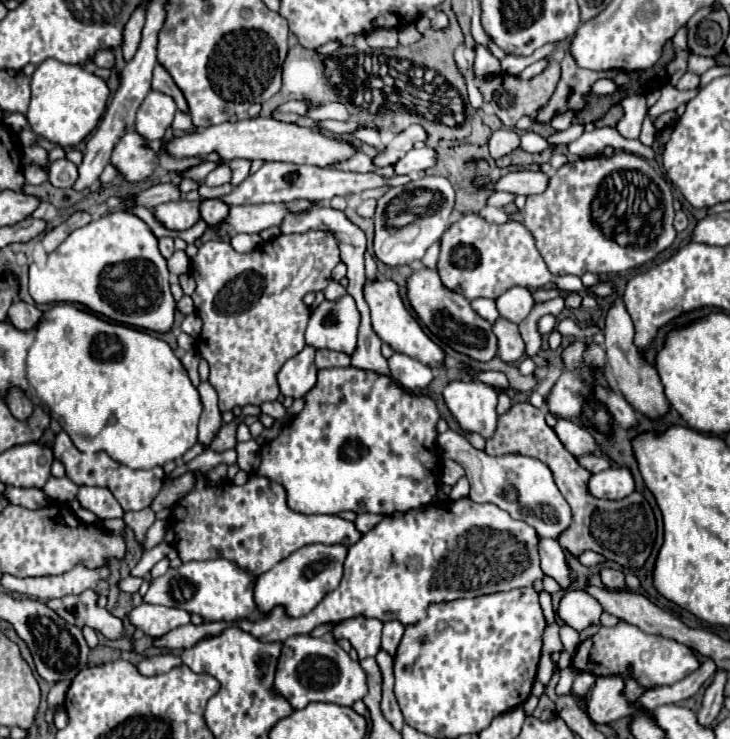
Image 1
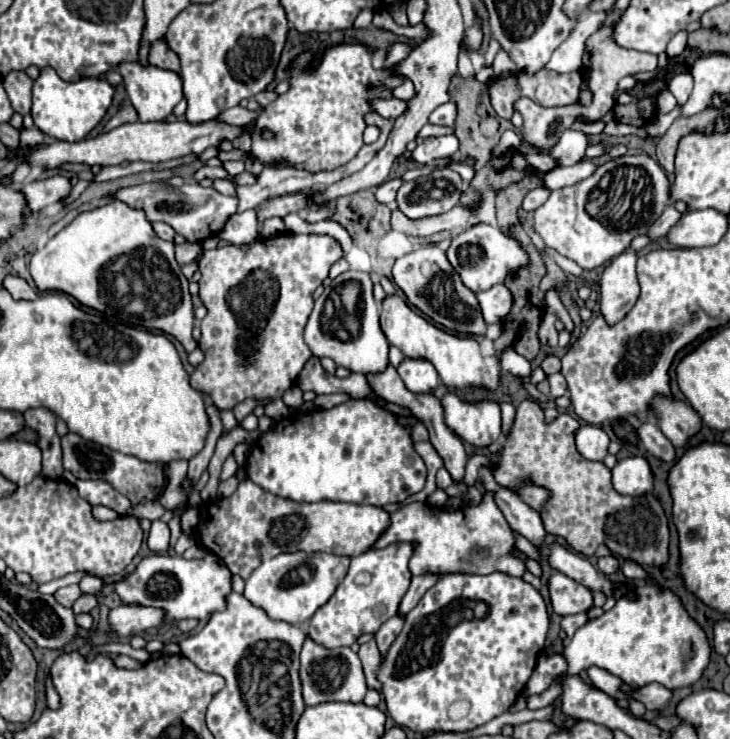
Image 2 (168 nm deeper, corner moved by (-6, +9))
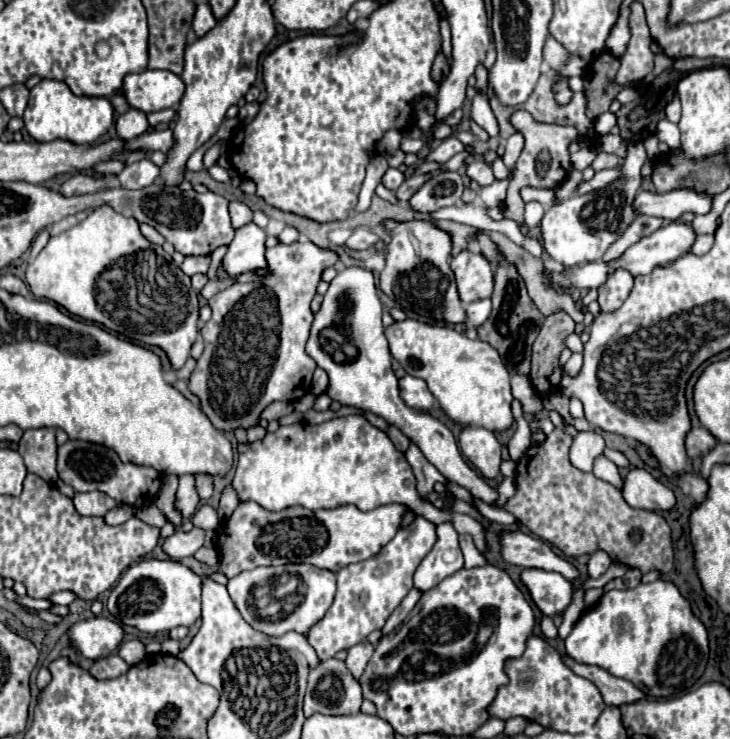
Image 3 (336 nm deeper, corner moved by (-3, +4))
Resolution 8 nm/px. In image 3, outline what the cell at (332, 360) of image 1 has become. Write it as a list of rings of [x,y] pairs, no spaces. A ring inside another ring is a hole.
[[[316,368],[314,378],[312,378],[312,388],[310,388],[310,392],[316,394],[316,396],[320,396],[320,394],[326,390],[326,386],[328,386],[328,376],[326,376],[326,372],[320,370],[320,368]]]

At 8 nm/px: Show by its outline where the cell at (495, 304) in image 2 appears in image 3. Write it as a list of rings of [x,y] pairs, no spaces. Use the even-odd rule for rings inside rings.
[[[484,298],[484,300],[476,300],[472,304],[466,306],[466,318],[472,326],[482,326],[486,320],[488,320],[488,314],[492,310],[492,304],[490,304],[490,298]]]

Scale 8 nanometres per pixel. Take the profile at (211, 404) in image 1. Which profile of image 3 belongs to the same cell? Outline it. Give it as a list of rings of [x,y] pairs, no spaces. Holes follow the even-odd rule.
[[[180,476],[180,486],[174,500],[174,510],[182,516],[182,520],[188,520],[198,510],[198,494],[194,490],[194,476]]]

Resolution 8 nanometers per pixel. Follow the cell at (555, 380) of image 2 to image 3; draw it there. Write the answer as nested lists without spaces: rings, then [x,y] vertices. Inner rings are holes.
[[[556,428],[544,444],[528,448],[516,466],[518,490],[504,504],[504,510],[514,514],[532,534],[562,550],[564,556],[578,558],[604,550],[614,562],[630,568],[670,572],[674,548],[666,520],[656,512],[628,506],[612,484],[574,468],[568,460],[570,444],[572,436]]]

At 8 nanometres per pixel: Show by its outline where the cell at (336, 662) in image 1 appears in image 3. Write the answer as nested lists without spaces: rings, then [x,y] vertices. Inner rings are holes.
[[[330,658],[310,670],[308,690],[304,696],[304,716],[328,714],[344,716],[358,714],[362,704],[360,684],[352,678],[350,670],[342,660]]]

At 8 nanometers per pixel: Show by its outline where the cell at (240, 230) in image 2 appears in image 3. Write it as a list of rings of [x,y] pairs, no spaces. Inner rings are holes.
[[[254,222],[236,230],[234,240],[230,242],[224,258],[222,270],[234,278],[244,272],[256,272],[268,268],[264,250],[266,250],[266,232],[258,228]]]

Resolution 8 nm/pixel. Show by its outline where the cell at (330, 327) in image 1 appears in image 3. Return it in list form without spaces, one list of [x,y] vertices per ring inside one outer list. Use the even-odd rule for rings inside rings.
[[[350,266],[336,274],[330,282],[328,292],[320,312],[314,314],[314,324],[306,352],[314,362],[326,370],[330,384],[328,396],[342,406],[356,406],[384,418],[390,426],[396,426],[410,438],[412,444],[420,448],[430,464],[438,468],[448,480],[468,488],[476,498],[492,504],[498,492],[462,458],[452,432],[430,414],[416,412],[404,404],[398,394],[398,378],[394,376],[390,364],[392,356],[382,326],[382,304],[374,286],[374,276],[370,270]]]

